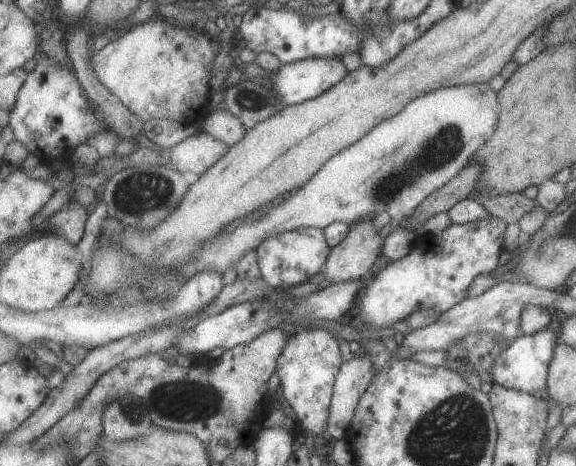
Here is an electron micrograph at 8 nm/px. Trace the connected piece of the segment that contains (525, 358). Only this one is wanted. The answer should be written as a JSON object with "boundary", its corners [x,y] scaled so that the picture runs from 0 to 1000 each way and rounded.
{"boundary":[[[941,706],[920,719],[906,717],[887,730],[887,738],[868,766],[861,766],[854,783],[856,824],[875,826],[878,835],[896,835],[910,843],[932,848],[941,854],[953,852],[948,839],[950,805],[955,777],[962,766],[962,749],[972,736],[972,710]]]}

